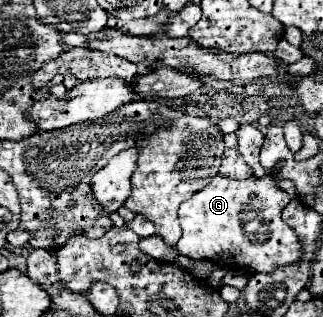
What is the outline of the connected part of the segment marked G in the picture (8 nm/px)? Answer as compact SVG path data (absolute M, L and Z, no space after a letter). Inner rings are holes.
M218 174L208 186L180 204L178 218L182 224L182 238L176 250L194 260L212 260L224 270L240 270L244 274L272 274L288 264L298 264L304 254L302 244L296 232L280 216L288 202L288 192L278 188L272 174L246 180L232 180ZM244 208L256 208L256 212L260 212L260 220L268 224L268 240L248 240L248 236L244 236L244 228L240 228L240 212L244 212Z

